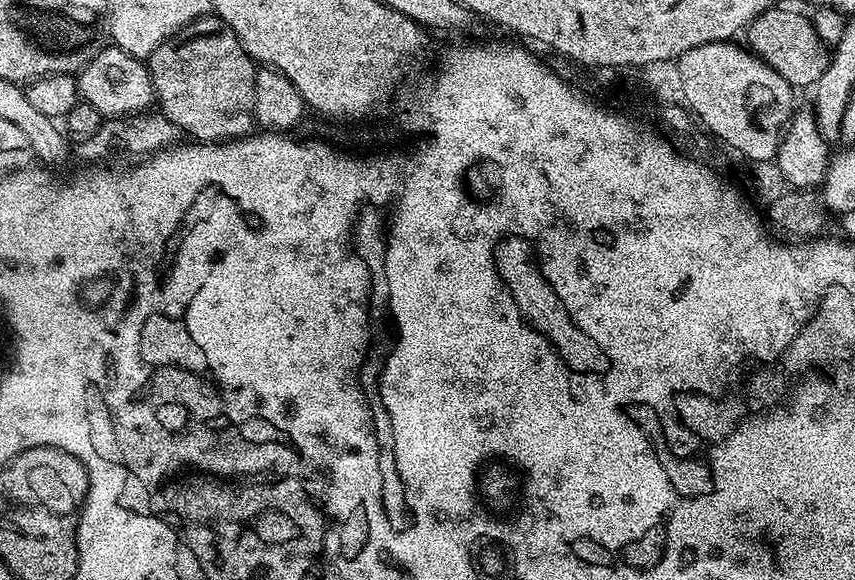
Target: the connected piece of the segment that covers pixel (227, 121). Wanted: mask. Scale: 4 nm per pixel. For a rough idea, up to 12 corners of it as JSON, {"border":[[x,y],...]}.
{"border":[[215,14],[147,61],[196,142],[253,131],[255,60]]}

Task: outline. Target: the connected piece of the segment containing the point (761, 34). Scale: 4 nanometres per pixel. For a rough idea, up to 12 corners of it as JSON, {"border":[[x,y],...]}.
{"border":[[768,8],[747,47],[793,89],[828,69],[829,45],[800,12]]}

